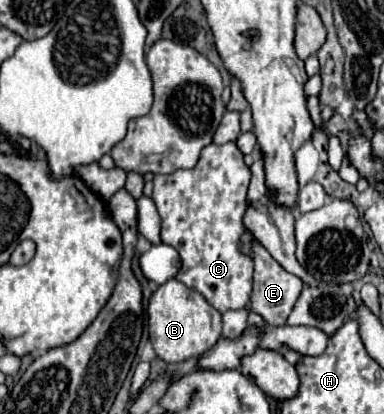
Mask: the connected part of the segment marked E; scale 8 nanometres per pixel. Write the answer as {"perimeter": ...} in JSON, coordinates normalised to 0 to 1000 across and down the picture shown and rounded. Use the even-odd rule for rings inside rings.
{"perimeter":[[[648,558],[633,563],[633,572],[628,572],[628,582],[622,582],[622,597],[633,601],[633,611],[654,616],[654,626],[659,626],[659,635],[664,635],[654,746],[659,746],[664,756],[674,756],[674,761],[695,775],[695,785],[706,785],[706,790],[742,785],[742,775],[747,775],[747,766],[753,766],[753,751],[758,751],[758,742],[768,737],[768,727],[773,727],[773,717],[779,717],[779,708],[784,708],[784,693],[789,693],[784,674],[768,669],[768,664],[758,664],[758,659],[747,659],[747,655],[685,601],[685,592],[674,592],[674,587],[664,582],[664,572],[659,572]]]}

